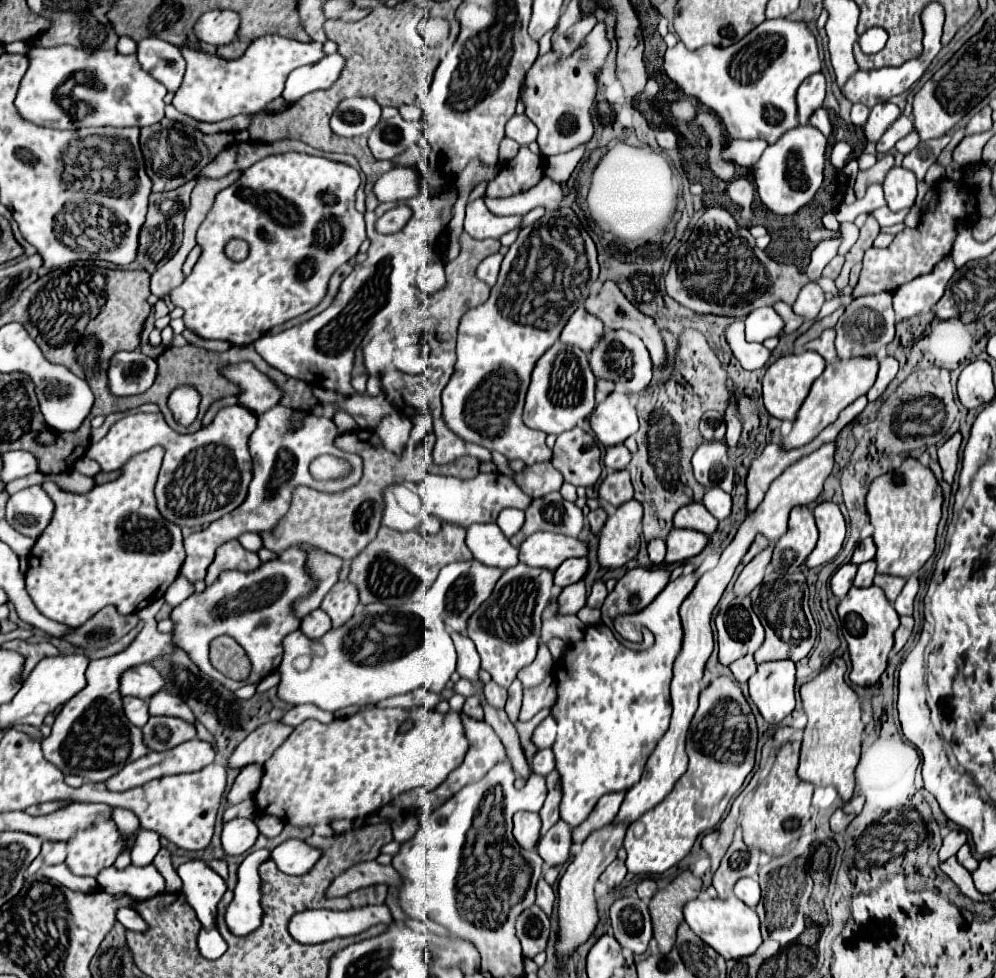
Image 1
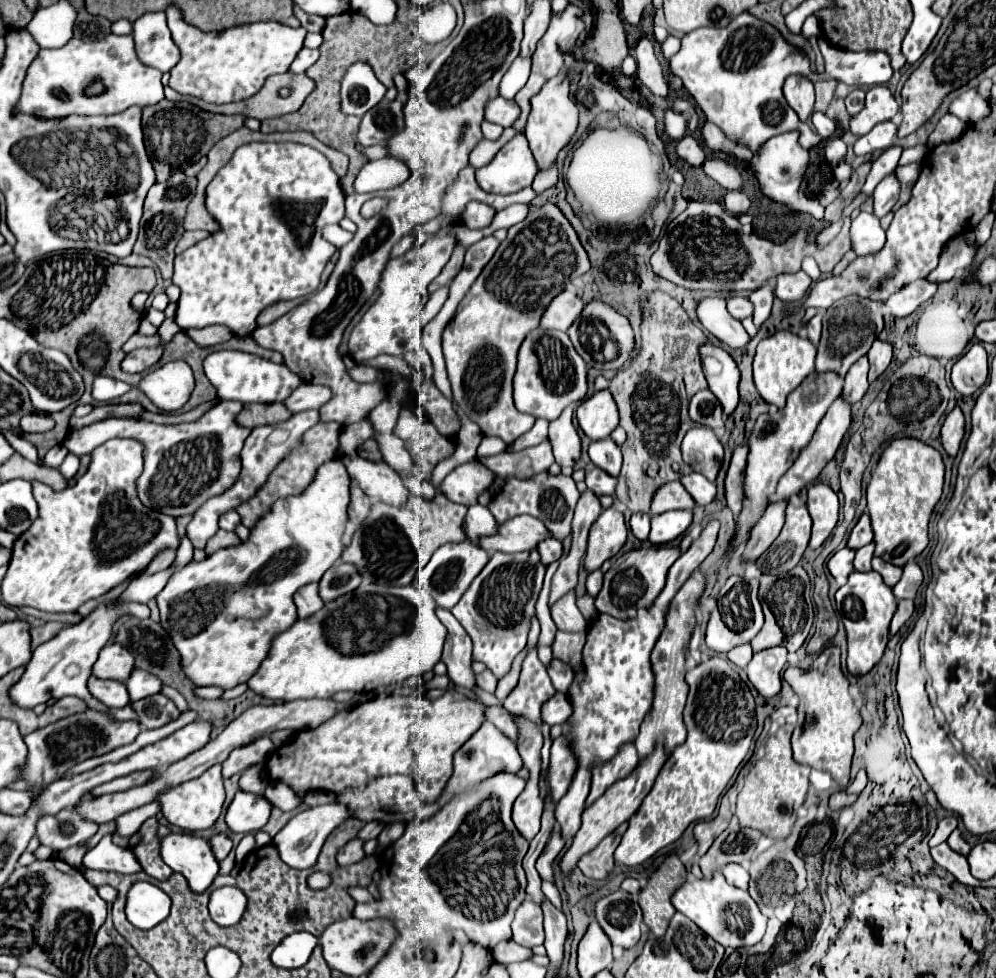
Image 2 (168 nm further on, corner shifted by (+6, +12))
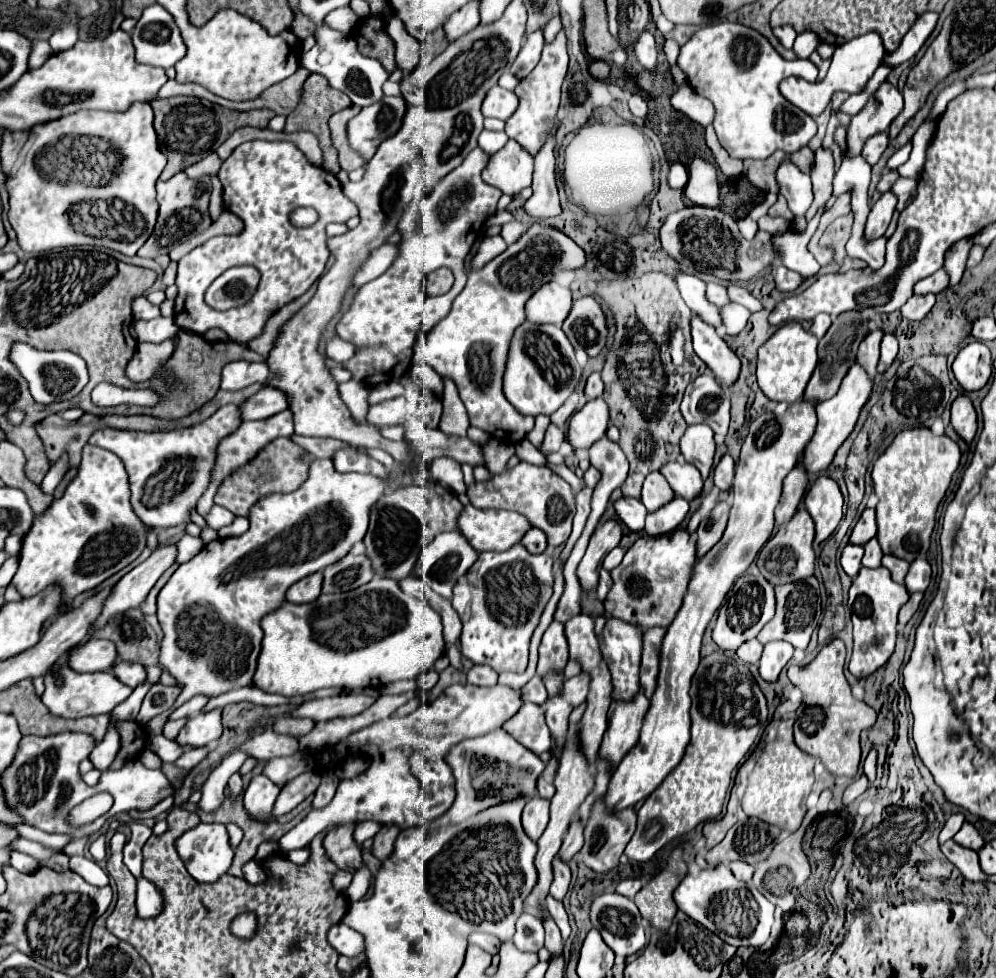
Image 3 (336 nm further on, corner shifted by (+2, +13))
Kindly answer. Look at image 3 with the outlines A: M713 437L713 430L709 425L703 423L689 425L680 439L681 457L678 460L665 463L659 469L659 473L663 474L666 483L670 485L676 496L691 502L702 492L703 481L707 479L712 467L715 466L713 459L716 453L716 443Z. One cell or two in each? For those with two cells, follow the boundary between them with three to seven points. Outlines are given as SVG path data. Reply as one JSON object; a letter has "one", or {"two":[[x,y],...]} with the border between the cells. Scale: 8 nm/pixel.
{"A":{"two":[[680,457],[689,462],[704,479]]}}

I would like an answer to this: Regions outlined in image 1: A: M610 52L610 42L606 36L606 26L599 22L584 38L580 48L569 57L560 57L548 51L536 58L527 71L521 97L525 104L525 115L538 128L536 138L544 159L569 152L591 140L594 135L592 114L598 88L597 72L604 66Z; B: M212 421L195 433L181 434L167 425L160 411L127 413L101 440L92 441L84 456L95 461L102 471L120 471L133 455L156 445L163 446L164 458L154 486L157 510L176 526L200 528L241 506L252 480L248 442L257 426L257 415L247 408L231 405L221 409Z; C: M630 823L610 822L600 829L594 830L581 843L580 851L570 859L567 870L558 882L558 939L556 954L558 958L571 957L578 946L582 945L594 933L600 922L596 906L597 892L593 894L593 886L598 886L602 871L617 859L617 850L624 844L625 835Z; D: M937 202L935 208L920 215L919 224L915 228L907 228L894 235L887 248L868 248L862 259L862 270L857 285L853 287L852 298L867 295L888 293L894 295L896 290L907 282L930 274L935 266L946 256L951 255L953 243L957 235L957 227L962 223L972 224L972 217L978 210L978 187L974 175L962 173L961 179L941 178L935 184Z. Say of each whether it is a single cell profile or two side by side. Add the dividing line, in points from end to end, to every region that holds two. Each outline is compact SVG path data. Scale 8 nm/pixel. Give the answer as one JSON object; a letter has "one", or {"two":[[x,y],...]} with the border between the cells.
{"A":"one","B":"one","C":"one","D":"one"}

